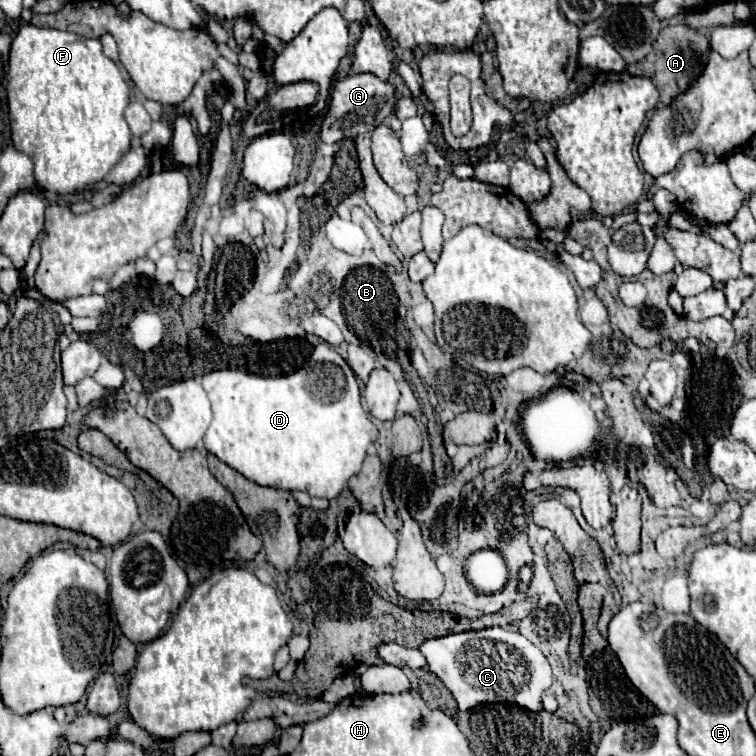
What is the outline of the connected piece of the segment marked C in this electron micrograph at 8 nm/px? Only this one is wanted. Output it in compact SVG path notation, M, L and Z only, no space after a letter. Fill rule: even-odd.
M484 628L432 638L420 644L430 672L434 672L458 702L460 710L484 702L516 702L532 712L540 710L540 696L552 684L548 658L528 638L504 628Z

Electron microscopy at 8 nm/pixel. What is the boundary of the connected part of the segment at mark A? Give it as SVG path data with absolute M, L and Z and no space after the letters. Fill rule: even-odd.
M666 26L660 32L658 40L654 42L652 52L644 60L630 64L626 70L632 76L644 76L644 78L654 80L654 84L660 92L662 104L670 104L672 98L676 98L682 90L686 90L690 86L690 82L696 80L698 74L704 70L708 50L710 50L710 44L704 34L700 34L688 26Z

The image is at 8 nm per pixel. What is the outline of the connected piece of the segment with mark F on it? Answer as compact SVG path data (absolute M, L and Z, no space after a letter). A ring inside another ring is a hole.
M23 23L8 66L12 142L32 158L36 182L44 190L66 194L96 184L130 150L132 134L124 120L130 88L120 66L102 52L100 40Z

